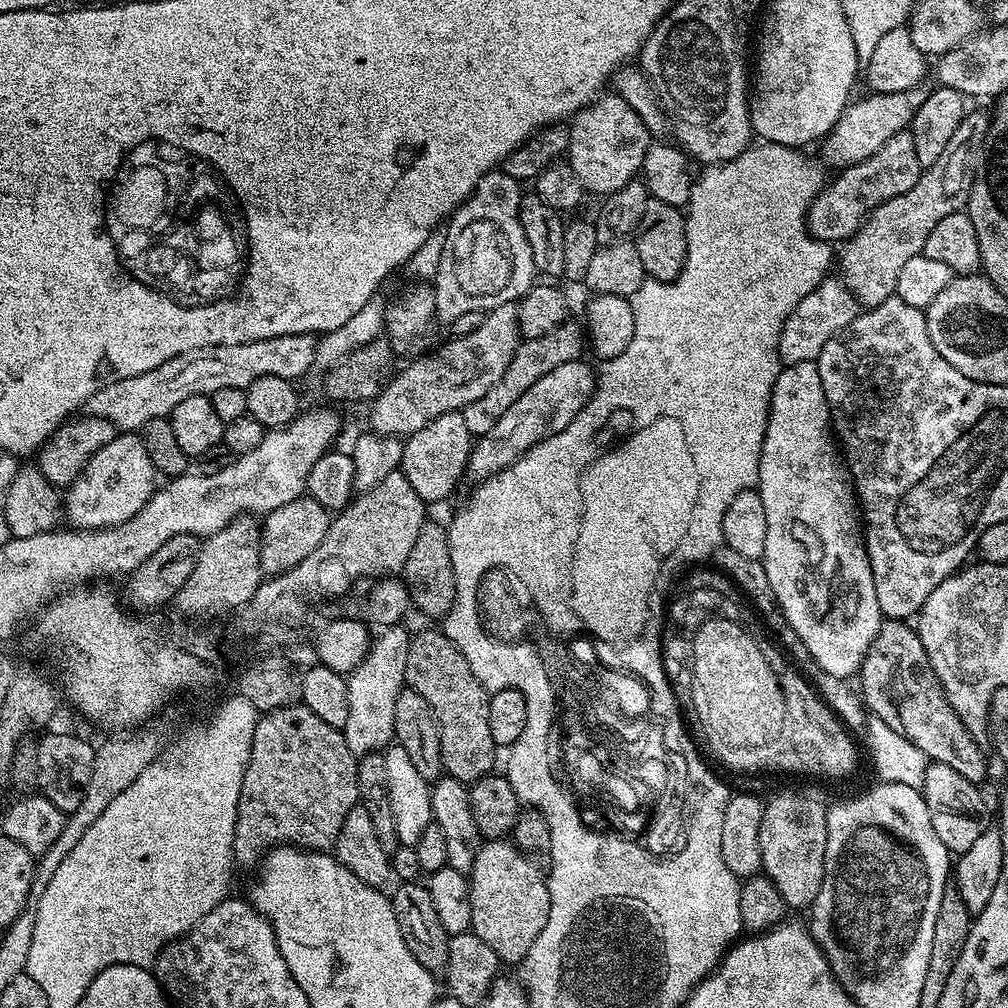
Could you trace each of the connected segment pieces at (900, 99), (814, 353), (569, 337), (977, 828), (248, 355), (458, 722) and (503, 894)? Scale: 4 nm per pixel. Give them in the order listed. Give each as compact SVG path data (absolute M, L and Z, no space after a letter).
M921 86L902 90L898 94L868 94L865 95L865 100L857 99L849 103L822 141L825 158L832 164L840 164L839 166L860 164L870 158L870 154L874 154L884 145L886 138L890 138L895 132L905 131L911 125L918 106L922 106L928 93L929 89Z
M826 278L798 306L794 306L794 314L786 318L782 326L782 334L778 338L778 354L781 365L797 364L798 362L814 362L822 354L822 346L838 334L862 311L861 304L856 301L852 291L845 286L843 279Z
M565 322L538 338L525 339L516 347L510 366L506 366L506 374L502 374L502 378L498 378L498 382L494 382L494 386L482 394L482 398L474 398L474 402L462 409L466 430L470 430L473 437L484 436L486 430L493 428L494 422L498 422L498 418L502 418L502 414L506 414L506 410L510 410L510 406L514 406L514 402L518 402L518 398L522 398L522 394L526 394L526 390L538 382L538 378L542 378L542 374L550 374L550 370L557 366L581 359L585 355L584 350L586 352L586 336L579 323Z
M932 762L925 770L922 791L926 806L930 810L930 826L934 826L934 834L942 838L942 846L946 846L952 854L970 850L970 846L974 846L975 840L990 824L988 804L980 793L981 789L962 778L958 770L950 770L950 766Z
M303 332L183 352L162 362L162 366L154 366L154 370L146 370L146 374L134 374L134 378L110 382L110 386L98 390L88 399L86 412L108 420L121 433L132 434L154 418L171 417L174 406L191 396L211 396L214 390L226 390L226 386L247 390L250 382L267 376L299 381L299 376L306 375L316 364L317 343L315 335Z
M443 631L420 632L411 637L406 650L406 674L404 683L407 687L422 694L426 698L426 706L436 719L436 725L440 731L440 749L442 750L442 762L444 763L444 772L451 779L461 780L464 785L471 786L475 780L481 780L482 777L489 775L493 771L492 763L496 760L498 749L494 738L490 738L490 706L488 697L490 695L487 688L474 678L474 670L470 670L470 662L462 658L462 654L450 642L450 638L445 636Z
M507 839L488 840L481 843L480 852L474 858L468 889L470 890L470 914L472 915L471 931L475 932L494 954L505 965L519 965L530 954L530 946L534 946L538 934L542 934L542 926L546 926L546 918L550 918L550 890L545 873L535 859L520 851Z

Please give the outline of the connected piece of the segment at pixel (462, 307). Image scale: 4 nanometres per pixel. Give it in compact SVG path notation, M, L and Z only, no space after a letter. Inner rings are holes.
M493 170L488 172L480 181L478 186L473 190L472 195L452 213L447 221L446 227L446 246L442 250L442 262L438 266L434 277L434 291L436 293L436 320L442 322L450 322L454 318L458 318L461 314L470 314L471 312L485 313L490 308L497 308L503 304L510 304L519 301L521 297L532 289L534 281L537 279L538 273L534 266L534 258L530 258L530 242L526 242L526 234L522 230L522 222L520 221L520 197L522 195L521 185L512 177L508 177L504 171Z

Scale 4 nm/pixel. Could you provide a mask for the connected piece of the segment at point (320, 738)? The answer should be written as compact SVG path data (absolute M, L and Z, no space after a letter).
M303 702L291 704L289 708L275 708L272 712L263 713L257 719L254 726L254 740L250 750L250 758L246 766L246 774L242 778L242 790L238 794L238 814L236 815L236 825L234 826L234 842L232 843L232 858L237 865L244 868L259 865L264 859L265 852L269 848L277 846L295 846L305 850L328 850L335 845L338 838L338 830L342 830L342 822L346 820L346 814L350 812L353 806L359 801L358 794L358 770L356 761L358 757L352 753L350 746L346 746L346 738L341 729L330 726L327 722L322 722L314 710L307 708Z

